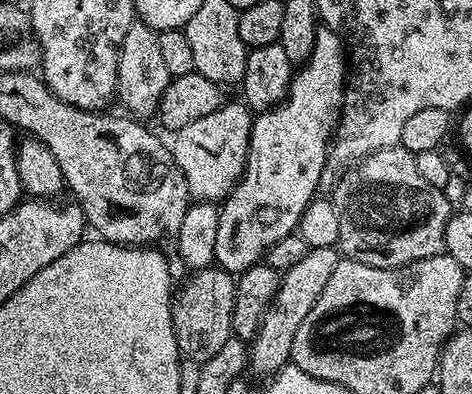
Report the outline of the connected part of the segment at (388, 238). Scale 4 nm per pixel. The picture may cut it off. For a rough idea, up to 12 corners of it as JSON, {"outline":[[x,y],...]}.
{"outline":[[402,145],[338,183],[338,250],[396,270],[454,211]]}

